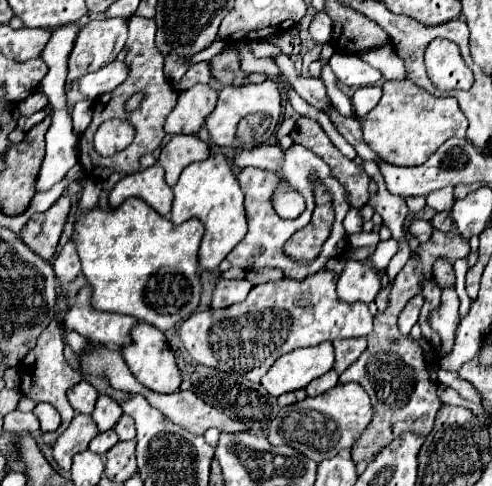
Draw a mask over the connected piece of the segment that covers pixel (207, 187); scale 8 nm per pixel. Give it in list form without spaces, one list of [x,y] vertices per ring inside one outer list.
[[[210,155],[202,163],[192,163],[182,171],[178,185],[174,187],[174,205],[170,219],[172,223],[180,225],[192,217],[200,219],[206,229],[198,251],[200,273],[214,271],[246,235],[244,195],[232,171],[232,163],[224,155]]]

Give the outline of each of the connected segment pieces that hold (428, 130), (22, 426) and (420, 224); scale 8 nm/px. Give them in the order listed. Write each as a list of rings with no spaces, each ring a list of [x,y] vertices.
[[[410,79],[384,81],[382,99],[362,119],[364,141],[384,161],[400,167],[416,167],[428,161],[428,157],[450,137],[466,137],[468,119],[456,105],[454,97],[434,97]]]
[[[12,411],[4,417],[4,431],[10,431],[10,433],[22,433],[22,431],[28,431],[28,433],[34,433],[38,431],[40,425],[38,425],[38,419],[34,417],[34,413],[22,413],[22,411]]]
[[[412,219],[408,223],[408,233],[412,233],[412,237],[416,237],[420,243],[428,241],[428,237],[432,235],[432,231],[434,231],[432,225],[428,221],[424,221],[424,219]]]

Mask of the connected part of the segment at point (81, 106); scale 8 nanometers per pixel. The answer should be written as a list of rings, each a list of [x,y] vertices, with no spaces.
[[[84,99],[80,103],[76,103],[74,111],[72,111],[72,121],[74,121],[74,133],[80,135],[84,133],[84,129],[90,125],[92,121],[92,101]]]

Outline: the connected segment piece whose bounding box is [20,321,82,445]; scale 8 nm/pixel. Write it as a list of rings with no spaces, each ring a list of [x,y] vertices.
[[[52,321],[52,325],[48,325],[48,329],[44,329],[44,333],[38,337],[38,343],[36,347],[32,349],[32,353],[28,353],[28,359],[24,359],[20,363],[20,375],[22,380],[20,383],[20,389],[26,397],[36,401],[36,403],[50,403],[58,409],[58,413],[62,415],[62,425],[56,433],[48,433],[44,435],[44,441],[48,445],[56,443],[56,439],[60,437],[60,433],[70,425],[72,417],[74,417],[74,409],[72,405],[68,405],[68,399],[66,399],[66,391],[70,387],[74,387],[78,381],[82,381],[82,375],[80,371],[72,369],[68,365],[68,361],[64,359],[64,341],[62,341],[62,329],[60,329],[60,323],[58,321]]]

